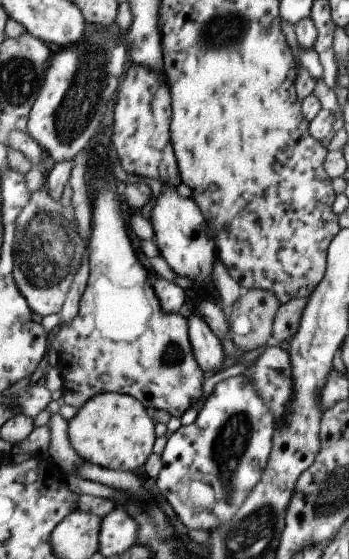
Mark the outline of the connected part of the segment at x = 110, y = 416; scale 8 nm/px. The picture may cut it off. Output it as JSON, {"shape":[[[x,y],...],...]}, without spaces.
{"shape":[[[105,392],[87,400],[82,408],[77,408],[76,414],[69,420],[68,434],[73,447],[83,460],[101,467],[123,471],[139,469],[148,462],[149,456],[154,453],[156,446],[156,421],[153,419],[152,411],[146,408],[141,400],[135,399],[129,394]]]}

